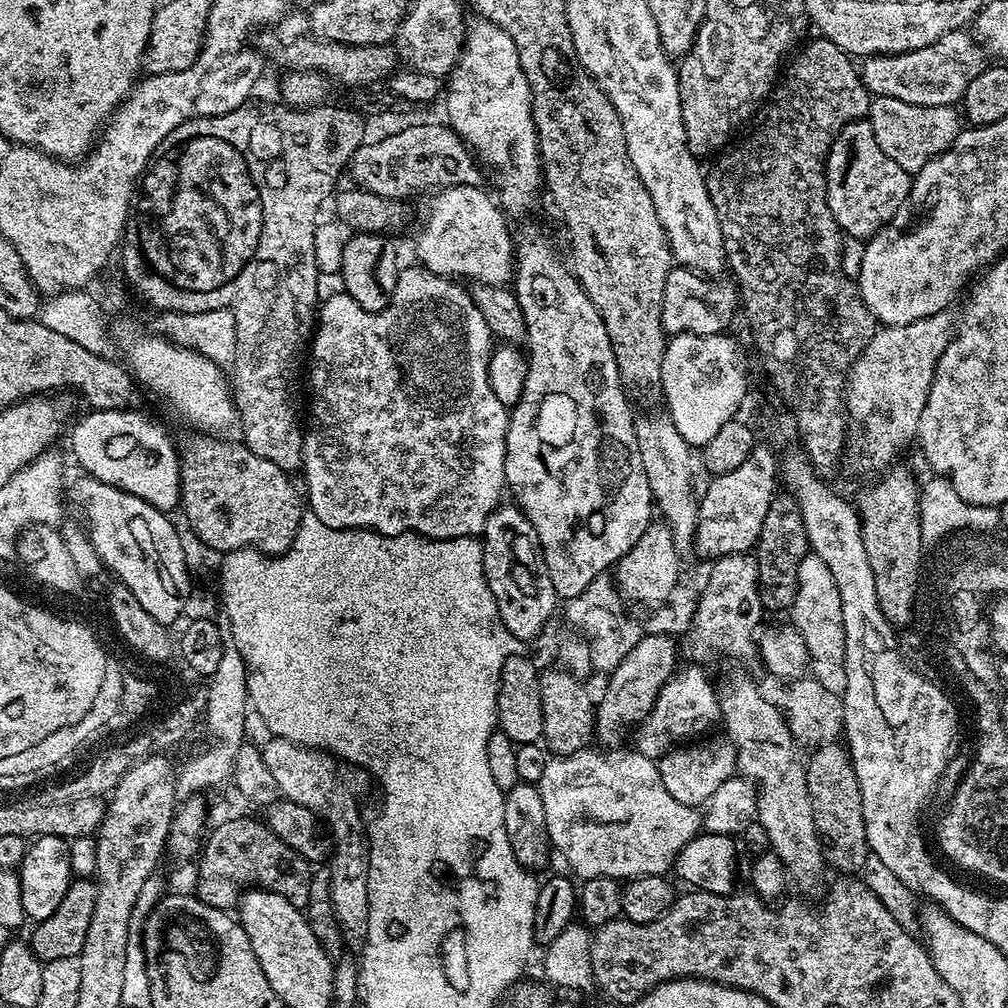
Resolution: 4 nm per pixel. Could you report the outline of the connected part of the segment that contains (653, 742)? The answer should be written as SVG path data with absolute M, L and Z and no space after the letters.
M690 666L683 670L679 669L664 684L659 696L655 700L650 713L637 725L635 751L640 752L644 757L659 759L664 753L671 750L675 745L683 743L691 738L699 737L715 719L719 717L719 697L717 689L713 688L711 682L704 676L702 669L696 666Z

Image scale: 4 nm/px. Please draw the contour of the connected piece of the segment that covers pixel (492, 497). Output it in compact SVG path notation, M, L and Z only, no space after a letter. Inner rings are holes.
M415 266L416 268L399 269L396 285L392 291L392 296L388 299L388 305L377 312L367 312L362 310L362 306L358 306L358 302L354 302L354 298L350 298L348 293L340 290L337 296L332 296L328 301L321 303L318 308L318 319L315 321L314 328L316 331L316 339L310 344L310 356L312 352L312 361L306 364L306 384L308 380L308 388L312 391L312 401L308 404L308 416L306 412L306 427L303 429L304 445L302 448L302 473L304 472L304 484L306 489L307 507L318 518L318 522L326 522L326 526L331 528L367 528L370 532L381 532L384 536L397 536L403 532L414 532L418 536L426 536L429 540L453 540L454 538L462 538L463 536L479 537L483 533L486 524L486 518L490 516L495 508L501 507L502 500L500 495L505 495L506 485L504 482L504 442L505 432L508 429L509 409L502 402L498 402L498 398L494 398L494 390L490 390L490 380L488 378L488 355L494 347L494 335L488 329L486 321L482 318L482 313L478 310L472 300L472 293L467 287L463 288L463 283L457 282L455 279L439 276L434 274L429 268L423 266Z

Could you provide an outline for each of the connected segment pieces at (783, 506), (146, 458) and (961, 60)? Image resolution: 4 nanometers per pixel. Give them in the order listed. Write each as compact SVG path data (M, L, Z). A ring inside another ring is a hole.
M787 494L773 495L770 510L766 510L766 518L762 522L762 534L754 549L758 566L760 604L769 613L780 612L783 608L784 611L791 609L792 598L796 593L798 566L809 552L810 545L796 500Z
M121 410L119 412L89 411L72 428L72 452L81 464L83 471L95 480L106 482L110 486L118 486L138 498L142 498L150 506L159 508L161 512L171 513L172 507L180 504L180 457L178 448L172 445L170 437L164 433L160 424L147 420L140 410Z
M967 31L944 32L930 46L918 50L897 52L895 56L869 56L859 69L865 88L873 97L898 98L914 106L956 106L961 103L966 88L986 67L986 56Z

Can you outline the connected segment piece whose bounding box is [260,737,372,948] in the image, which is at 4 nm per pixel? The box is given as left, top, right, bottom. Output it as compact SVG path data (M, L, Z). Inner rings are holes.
M271 737L268 740L264 748L262 746L260 760L278 782L281 797L307 808L317 816L319 821L324 823L325 820L331 828L329 835L333 845L332 855L328 860L328 869L331 874L331 902L335 906L336 920L340 923L345 945L350 948L361 947L369 930L369 856L364 831L366 824L364 818L360 816L360 798L367 792L369 786L372 786L371 777L364 769L345 765L323 749L302 747L300 744L280 737Z

